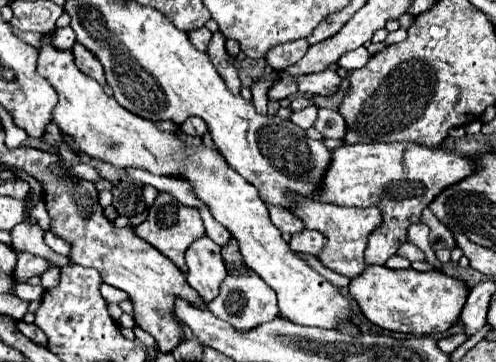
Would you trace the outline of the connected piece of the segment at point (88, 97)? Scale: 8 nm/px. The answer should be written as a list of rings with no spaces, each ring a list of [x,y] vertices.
[[[54,31],[42,35],[36,71],[58,93],[58,105],[52,109],[52,123],[56,123],[64,135],[74,139],[78,151],[120,169],[142,167],[154,175],[186,177],[192,183],[196,197],[210,207],[214,219],[220,221],[240,243],[240,253],[246,265],[252,267],[252,271],[276,291],[280,315],[284,319],[298,325],[336,329],[338,321],[350,317],[348,301],[332,283],[320,277],[290,251],[280,231],[272,225],[268,209],[262,203],[256,187],[240,177],[218,151],[204,145],[190,151],[172,133],[160,131],[152,121],[126,111],[114,97],[108,97],[94,79],[88,79],[88,75],[76,67],[72,49],[58,49],[52,45],[52,39]]]

